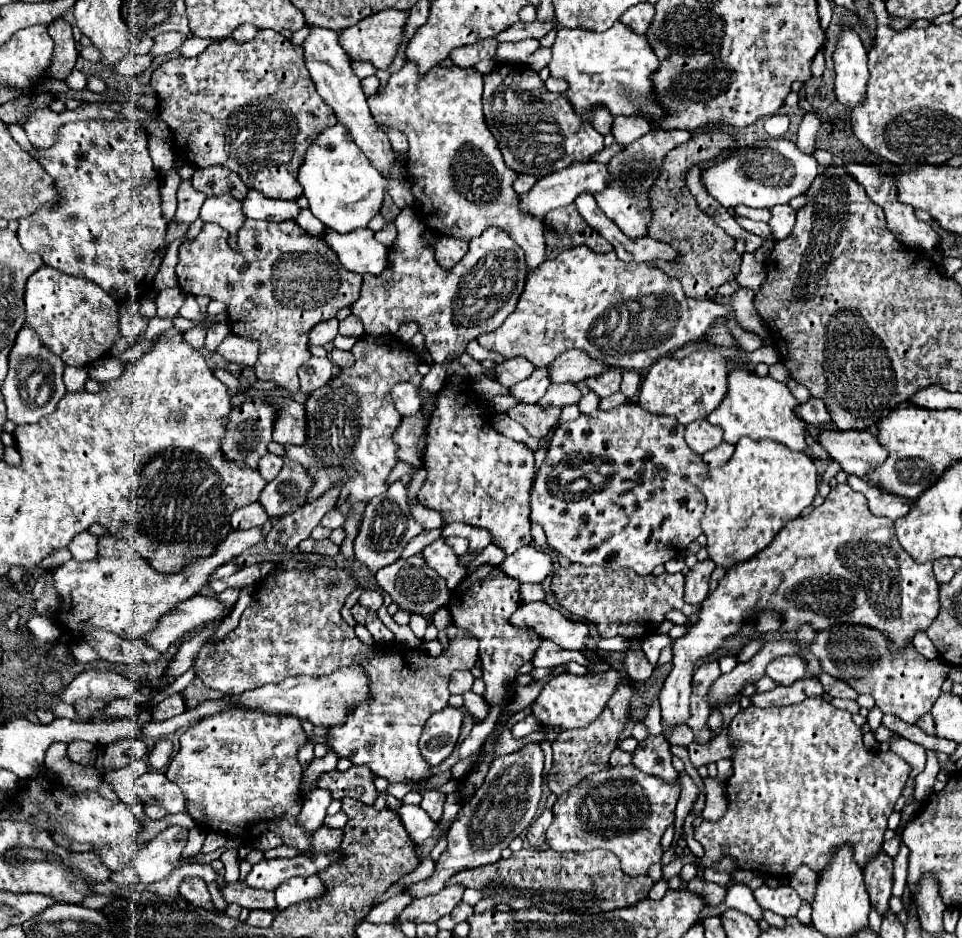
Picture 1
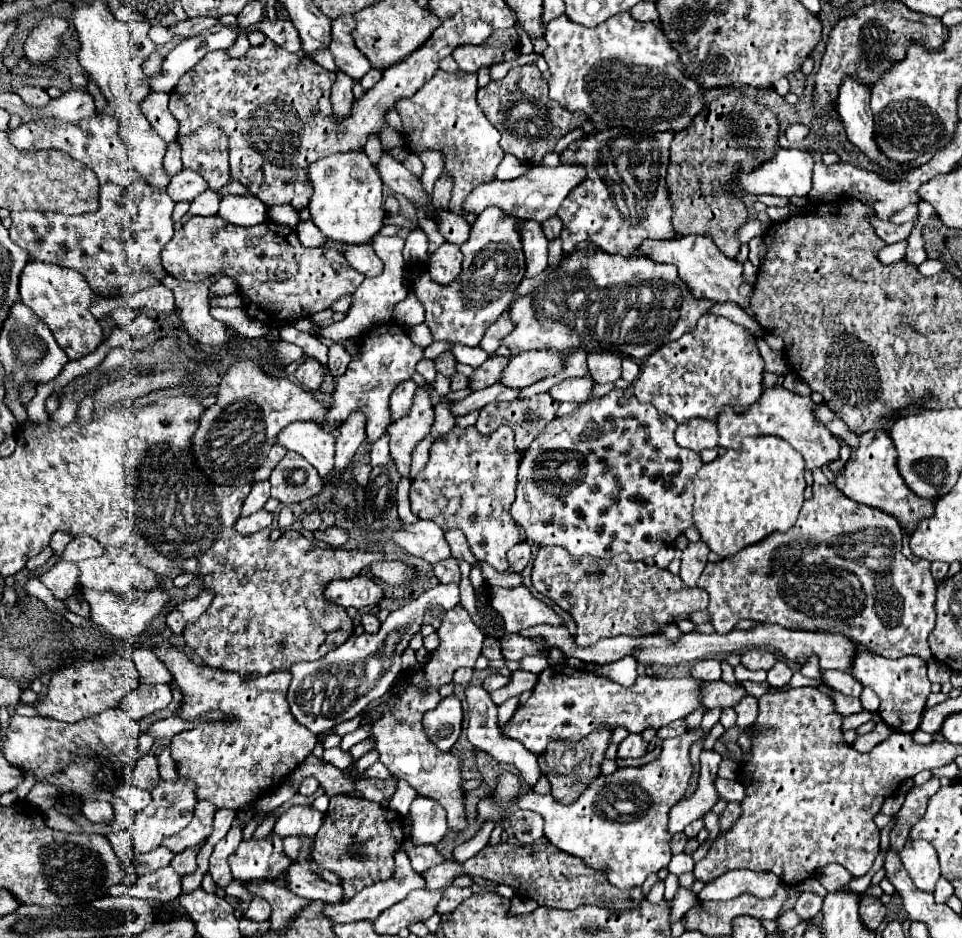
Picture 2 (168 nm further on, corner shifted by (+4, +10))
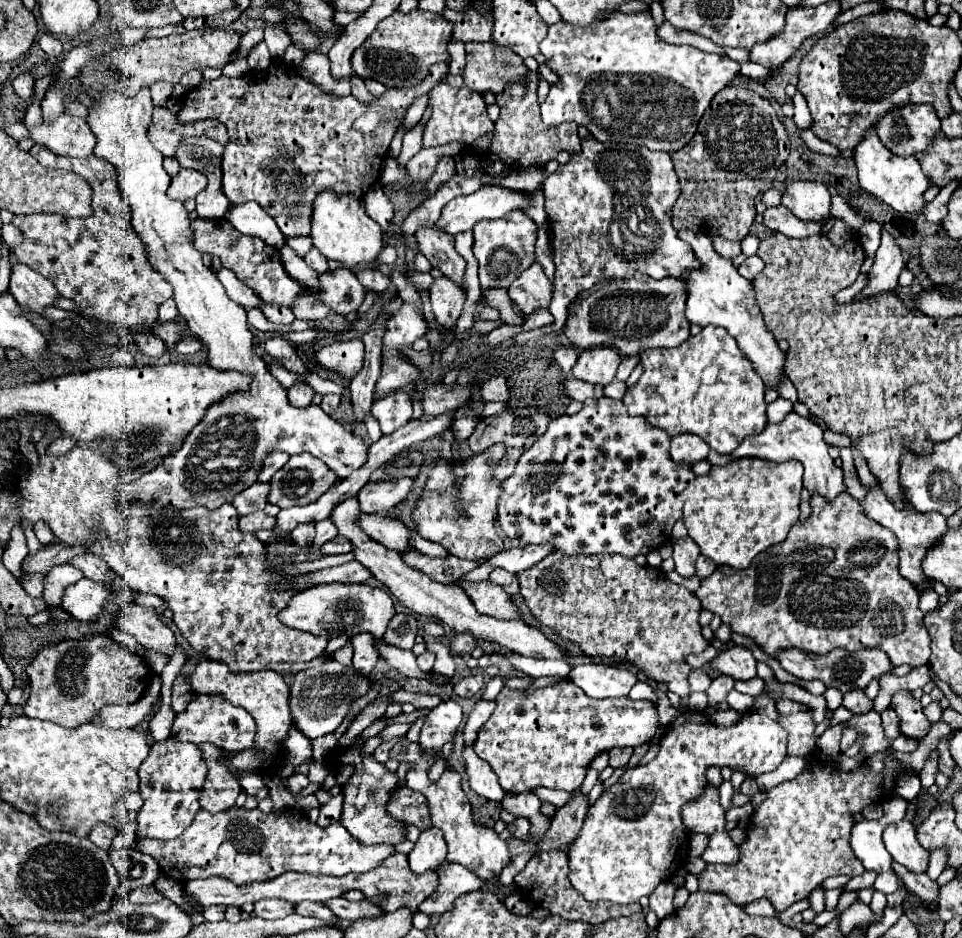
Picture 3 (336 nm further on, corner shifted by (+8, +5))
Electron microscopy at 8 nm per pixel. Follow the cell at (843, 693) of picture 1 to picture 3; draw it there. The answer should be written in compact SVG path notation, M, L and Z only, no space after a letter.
M862 690L846 692L842 706L848 708L848 710L852 710L854 714L866 714L866 712L872 712L874 710L874 702Z

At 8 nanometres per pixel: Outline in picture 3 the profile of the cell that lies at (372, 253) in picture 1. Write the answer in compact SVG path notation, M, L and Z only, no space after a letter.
M364 268L364 270L360 270L356 276L358 276L358 280L362 282L362 286L364 286L368 292L384 294L384 290L390 288L390 278L388 278L384 272L380 272L380 270Z

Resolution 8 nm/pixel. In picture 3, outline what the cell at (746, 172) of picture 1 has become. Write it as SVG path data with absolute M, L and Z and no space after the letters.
M788 180L782 204L804 222L826 222L830 214L830 192L820 182L792 182Z

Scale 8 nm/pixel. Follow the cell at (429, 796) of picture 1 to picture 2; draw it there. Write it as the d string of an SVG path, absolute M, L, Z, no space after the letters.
M416 797L410 807L412 839L416 845L434 845L446 835L446 811L430 797Z

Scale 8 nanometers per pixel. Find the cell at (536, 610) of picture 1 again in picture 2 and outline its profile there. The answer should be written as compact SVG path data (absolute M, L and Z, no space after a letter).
M524 585L514 589L490 587L492 607L500 613L506 623L506 633L520 633L536 625L562 627L562 617L550 609L544 601L536 599Z

